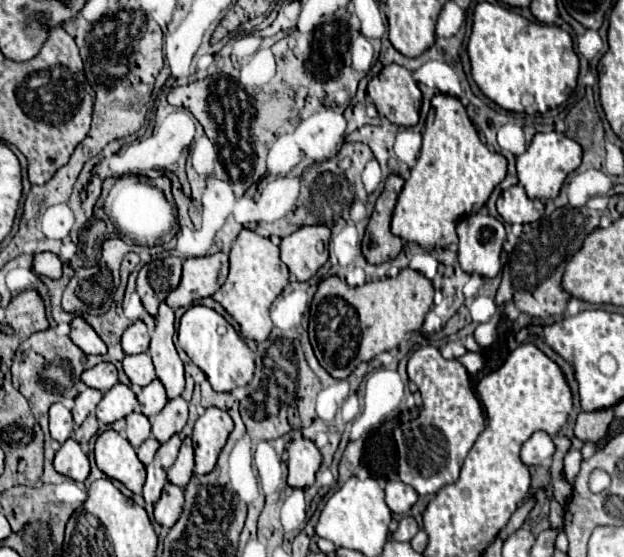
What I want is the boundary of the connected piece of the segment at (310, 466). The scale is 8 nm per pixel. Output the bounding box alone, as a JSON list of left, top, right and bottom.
[287,438,323,488]

